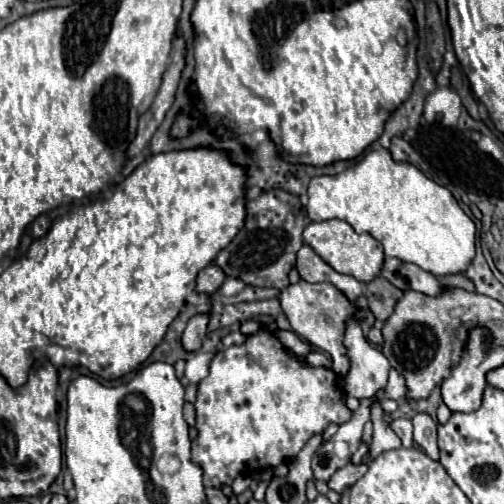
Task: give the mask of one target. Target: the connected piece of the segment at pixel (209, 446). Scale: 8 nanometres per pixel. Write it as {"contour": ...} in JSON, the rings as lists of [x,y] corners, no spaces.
{"contour":[[[276,322],[262,324],[244,344],[220,350],[212,358],[210,374],[198,384],[198,398],[194,404],[198,438],[192,442],[192,460],[202,466],[206,486],[230,486],[236,476],[256,476],[276,468],[278,464],[286,464],[314,434],[322,434],[332,422],[344,424],[354,414],[346,406],[346,394],[338,376],[330,368],[308,366],[278,340],[276,330]]]}

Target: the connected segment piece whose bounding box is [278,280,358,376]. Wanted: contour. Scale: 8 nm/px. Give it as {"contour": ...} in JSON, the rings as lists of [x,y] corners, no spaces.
{"contour":[[[300,280],[296,284],[282,288],[278,300],[292,330],[304,340],[308,340],[312,346],[328,352],[332,356],[332,370],[338,376],[346,376],[350,369],[350,361],[344,348],[344,330],[346,330],[346,322],[350,318],[356,318],[358,308],[336,286],[326,282],[310,284],[306,280]]]}

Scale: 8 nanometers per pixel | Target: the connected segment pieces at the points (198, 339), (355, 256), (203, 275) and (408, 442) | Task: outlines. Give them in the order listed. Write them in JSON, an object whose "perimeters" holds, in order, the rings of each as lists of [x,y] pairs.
{"perimeters":[[[[196,314],[190,318],[184,334],[182,334],[182,344],[188,352],[194,352],[202,346],[202,340],[206,336],[206,324],[210,320],[210,314]]],[[[324,220],[324,222],[308,224],[304,230],[304,242],[310,244],[314,248],[314,252],[340,274],[354,276],[360,282],[370,282],[380,276],[380,270],[384,264],[382,244],[368,234],[358,234],[344,220]]],[[[208,264],[204,270],[198,272],[196,278],[196,292],[198,294],[214,294],[220,284],[224,282],[224,272],[220,272],[220,268],[216,264]]],[[[398,418],[390,426],[398,434],[398,438],[402,440],[402,446],[412,448],[412,444],[414,444],[414,440],[412,440],[412,422],[408,418]]]]}

